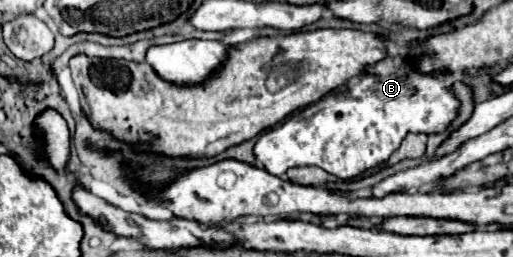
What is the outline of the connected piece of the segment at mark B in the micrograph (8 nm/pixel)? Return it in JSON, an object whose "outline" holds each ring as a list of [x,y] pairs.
{"outline":[[[387,55],[381,63],[367,67],[367,77],[359,79],[359,89],[351,89],[351,95],[345,93],[329,93],[317,103],[303,107],[301,111],[287,117],[283,123],[267,129],[257,143],[253,145],[255,161],[261,163],[271,175],[283,177],[291,167],[317,165],[327,173],[339,179],[355,179],[363,171],[383,163],[389,155],[401,145],[407,133],[439,133],[445,131],[447,125],[455,119],[459,101],[451,95],[445,77],[441,75],[421,75],[415,71],[411,61],[405,61],[399,55]]]}

